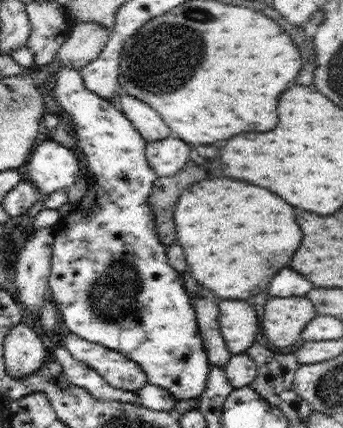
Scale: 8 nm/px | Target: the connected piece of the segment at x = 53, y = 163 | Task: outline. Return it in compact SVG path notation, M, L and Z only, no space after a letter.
M42 136L34 147L31 155L27 159L26 179L34 182L41 192L41 199L26 213L27 216L35 217L35 215L43 209L43 199L48 195L52 195L60 190L67 191L73 185L79 175L79 163L76 158L75 151L71 150L50 138Z

